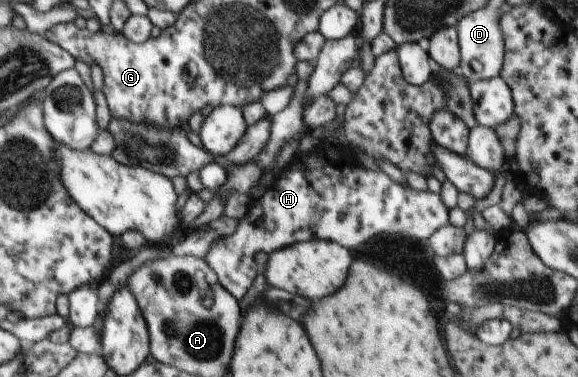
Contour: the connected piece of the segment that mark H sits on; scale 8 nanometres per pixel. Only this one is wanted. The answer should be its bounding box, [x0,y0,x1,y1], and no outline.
[204,151,449,301]

